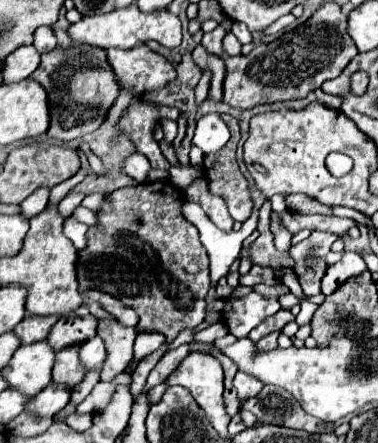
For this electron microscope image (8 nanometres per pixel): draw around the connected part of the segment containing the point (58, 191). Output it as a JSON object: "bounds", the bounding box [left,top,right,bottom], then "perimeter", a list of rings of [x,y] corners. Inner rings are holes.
{"bounds":[48,170,86,206],"perimeter":[[[78,170],[78,174],[76,174],[76,176],[72,176],[70,180],[60,182],[58,186],[54,186],[54,188],[50,190],[50,200],[48,200],[48,206],[50,206],[50,204],[52,204],[52,206],[54,206],[54,204],[58,204],[58,202],[60,202],[60,200],[62,200],[62,198],[68,194],[68,190],[70,190],[72,186],[76,186],[78,182],[82,182],[84,174],[86,174],[84,170]]]}

